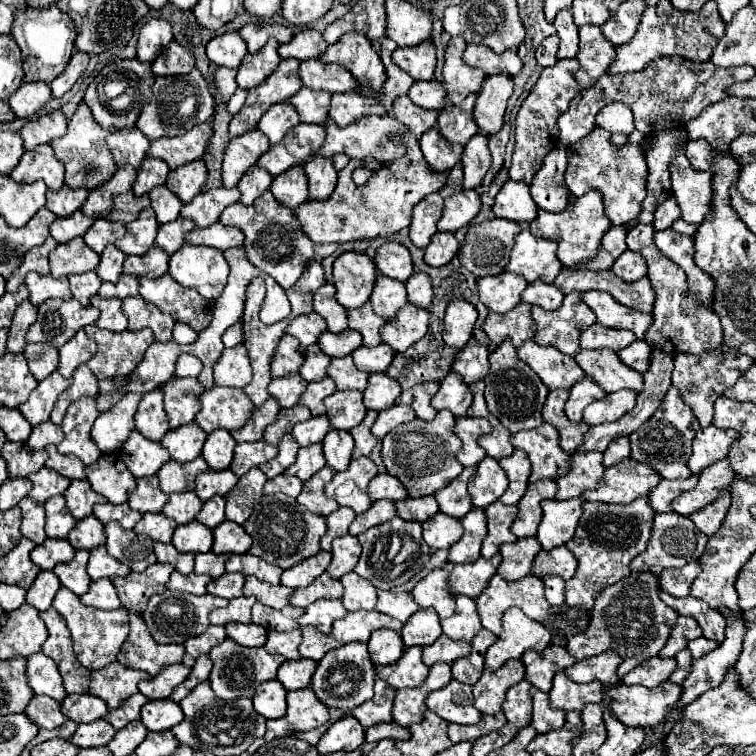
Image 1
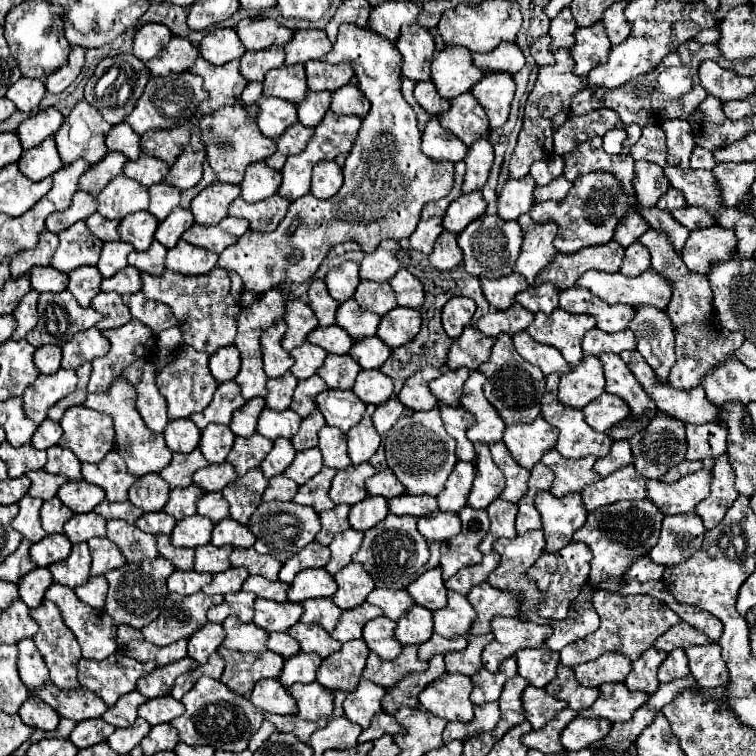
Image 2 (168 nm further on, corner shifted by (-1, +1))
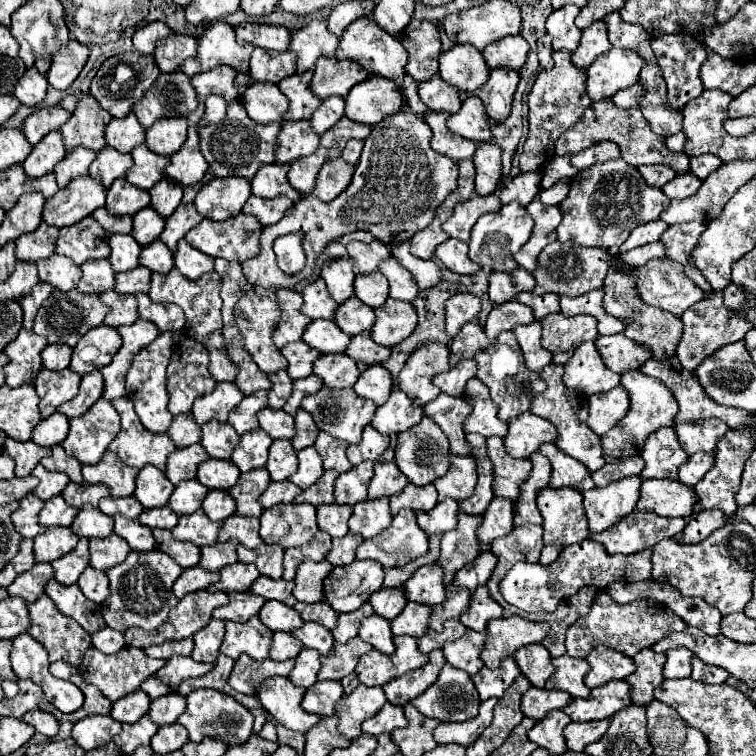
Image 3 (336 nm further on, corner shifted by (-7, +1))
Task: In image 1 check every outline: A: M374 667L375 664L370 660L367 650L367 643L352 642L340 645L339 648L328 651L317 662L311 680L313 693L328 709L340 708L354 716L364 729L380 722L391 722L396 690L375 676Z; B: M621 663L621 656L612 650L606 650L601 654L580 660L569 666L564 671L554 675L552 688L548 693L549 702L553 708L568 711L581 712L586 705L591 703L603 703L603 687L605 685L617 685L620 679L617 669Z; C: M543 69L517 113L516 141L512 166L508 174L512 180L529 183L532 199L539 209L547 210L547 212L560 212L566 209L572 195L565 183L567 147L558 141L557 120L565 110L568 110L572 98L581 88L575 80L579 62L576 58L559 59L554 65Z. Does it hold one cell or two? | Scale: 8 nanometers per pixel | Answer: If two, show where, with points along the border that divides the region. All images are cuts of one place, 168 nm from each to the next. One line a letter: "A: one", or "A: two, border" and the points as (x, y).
A: two, border (376, 677), (372, 686), (372, 696), (357, 705), (350, 713)
B: two, border (563, 672), (574, 681), (580, 683), (599, 680), (604, 685)
C: two, border (558, 143), (543, 158), (541, 166), (535, 172), (531, 183)

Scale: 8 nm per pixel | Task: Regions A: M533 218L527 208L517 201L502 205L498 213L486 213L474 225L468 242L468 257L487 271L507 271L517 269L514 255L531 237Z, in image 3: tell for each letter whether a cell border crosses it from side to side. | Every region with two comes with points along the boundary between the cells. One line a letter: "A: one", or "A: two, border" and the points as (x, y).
A: one

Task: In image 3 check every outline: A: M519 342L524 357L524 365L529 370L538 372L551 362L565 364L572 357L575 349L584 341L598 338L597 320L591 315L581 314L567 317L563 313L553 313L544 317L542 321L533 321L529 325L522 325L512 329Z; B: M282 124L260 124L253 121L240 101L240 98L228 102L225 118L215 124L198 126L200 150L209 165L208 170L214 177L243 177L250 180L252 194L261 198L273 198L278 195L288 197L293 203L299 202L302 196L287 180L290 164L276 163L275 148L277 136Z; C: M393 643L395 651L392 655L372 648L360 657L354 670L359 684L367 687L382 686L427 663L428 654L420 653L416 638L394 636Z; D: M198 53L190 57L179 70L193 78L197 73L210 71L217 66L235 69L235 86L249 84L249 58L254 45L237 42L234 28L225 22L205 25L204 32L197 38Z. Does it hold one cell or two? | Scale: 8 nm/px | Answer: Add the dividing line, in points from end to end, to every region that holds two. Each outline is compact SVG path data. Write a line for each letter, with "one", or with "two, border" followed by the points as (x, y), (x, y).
A: two, border (540, 322), (541, 344), (551, 353), (552, 361)
B: two, border (275, 162), (264, 164), (250, 180)
C: one
D: one

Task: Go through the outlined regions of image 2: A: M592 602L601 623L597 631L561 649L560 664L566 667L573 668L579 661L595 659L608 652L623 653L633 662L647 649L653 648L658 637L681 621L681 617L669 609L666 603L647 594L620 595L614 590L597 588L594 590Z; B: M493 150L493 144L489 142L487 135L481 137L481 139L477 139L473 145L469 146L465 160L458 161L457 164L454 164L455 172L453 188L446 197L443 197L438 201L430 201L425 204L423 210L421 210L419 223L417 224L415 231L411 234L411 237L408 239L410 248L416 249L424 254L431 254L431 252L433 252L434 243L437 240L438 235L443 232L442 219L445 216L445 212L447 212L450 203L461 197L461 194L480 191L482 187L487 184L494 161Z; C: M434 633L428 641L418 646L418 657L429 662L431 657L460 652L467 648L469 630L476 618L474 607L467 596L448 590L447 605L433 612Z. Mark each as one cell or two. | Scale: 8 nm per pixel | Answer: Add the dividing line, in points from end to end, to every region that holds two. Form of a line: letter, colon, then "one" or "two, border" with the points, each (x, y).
A: one
B: two, border (464, 160), (465, 172), (461, 184), (462, 193)
C: two, border (434, 632), (436, 631), (442, 636), (449, 638), (458, 635), (467, 636)

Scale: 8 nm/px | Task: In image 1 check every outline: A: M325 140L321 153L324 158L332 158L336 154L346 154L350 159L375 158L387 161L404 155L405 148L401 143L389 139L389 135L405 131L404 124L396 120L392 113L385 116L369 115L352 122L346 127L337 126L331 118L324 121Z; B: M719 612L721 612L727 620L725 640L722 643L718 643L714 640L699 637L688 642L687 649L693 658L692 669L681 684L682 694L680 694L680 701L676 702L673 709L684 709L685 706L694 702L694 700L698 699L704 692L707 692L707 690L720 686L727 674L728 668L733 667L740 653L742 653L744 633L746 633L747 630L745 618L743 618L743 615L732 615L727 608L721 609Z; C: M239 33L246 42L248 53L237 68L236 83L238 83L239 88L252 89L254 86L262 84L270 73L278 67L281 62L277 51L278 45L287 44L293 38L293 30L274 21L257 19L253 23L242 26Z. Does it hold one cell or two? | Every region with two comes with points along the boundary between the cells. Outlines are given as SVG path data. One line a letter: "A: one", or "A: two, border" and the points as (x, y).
A: one
B: two, border (719, 643), (711, 651), (693, 659)
C: two, border (279, 44), (271, 37), (260, 49), (248, 53)

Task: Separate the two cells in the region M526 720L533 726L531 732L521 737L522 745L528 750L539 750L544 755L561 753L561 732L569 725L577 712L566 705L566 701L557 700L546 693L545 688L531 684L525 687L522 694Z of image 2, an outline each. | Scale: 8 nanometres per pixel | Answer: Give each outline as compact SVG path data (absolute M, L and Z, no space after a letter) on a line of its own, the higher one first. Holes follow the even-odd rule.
M531 684L523 690L522 702L526 711L526 720L529 720L533 730L543 728L568 706L566 701L550 697L545 688L535 687Z
M569 706L565 707L543 728L531 730L531 732L523 735L521 737L522 745L525 745L528 750L539 750L544 755L561 753L564 750L560 739L561 732L575 717L578 717L577 712L573 712Z

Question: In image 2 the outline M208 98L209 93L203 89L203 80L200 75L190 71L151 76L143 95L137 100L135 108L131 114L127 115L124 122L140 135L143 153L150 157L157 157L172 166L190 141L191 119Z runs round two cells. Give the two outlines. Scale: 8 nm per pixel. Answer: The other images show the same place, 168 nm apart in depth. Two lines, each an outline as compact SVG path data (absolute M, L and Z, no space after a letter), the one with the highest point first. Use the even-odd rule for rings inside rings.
M184 71L170 73L165 76L151 76L143 95L137 100L131 114L127 115L124 122L128 123L138 135L143 135L154 129L173 129L181 125L190 124L191 119L197 114L200 105L208 100L209 93L203 89L203 80L200 75Z
M190 124L173 129L154 129L140 135L141 151L172 166L190 141Z

